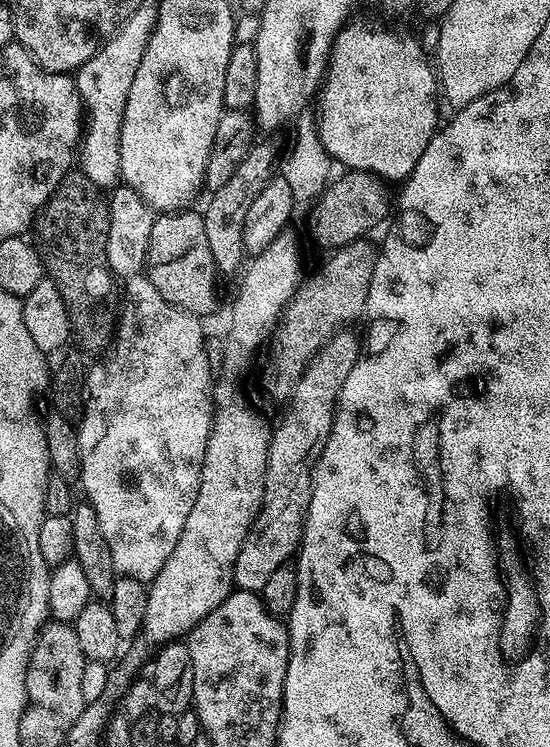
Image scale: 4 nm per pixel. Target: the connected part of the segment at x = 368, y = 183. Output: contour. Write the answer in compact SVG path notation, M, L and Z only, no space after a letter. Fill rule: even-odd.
M348 170L331 181L314 201L312 236L320 248L335 250L355 240L365 239L384 219L389 219L388 192L385 181L371 172Z

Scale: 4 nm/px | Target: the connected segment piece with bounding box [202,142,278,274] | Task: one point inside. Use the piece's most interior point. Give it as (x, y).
(224, 217)

